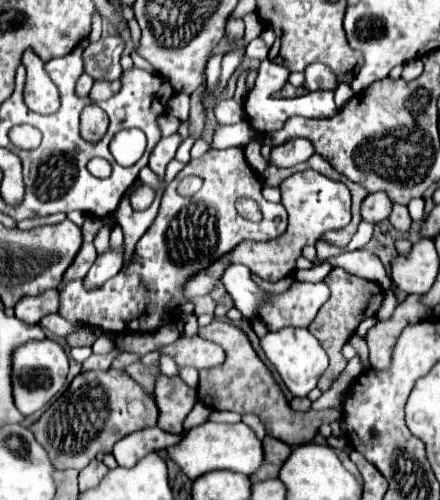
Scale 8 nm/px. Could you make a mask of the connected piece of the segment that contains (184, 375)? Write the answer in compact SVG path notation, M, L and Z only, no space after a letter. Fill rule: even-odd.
M184 367L180 368L179 370L179 376L182 378L182 380L191 388L196 388L198 386L198 371L195 368L192 367Z

